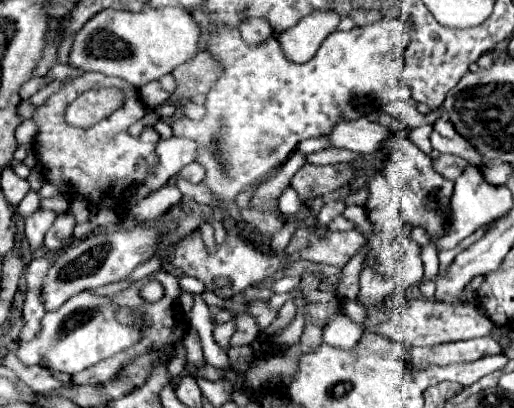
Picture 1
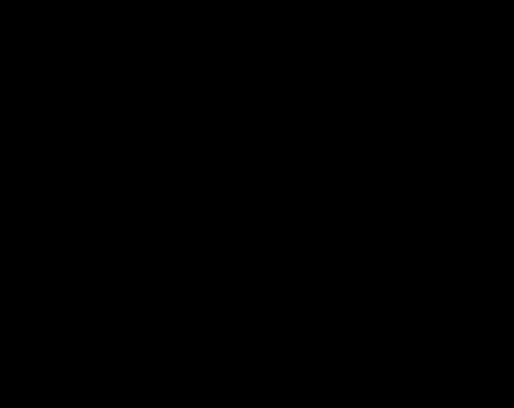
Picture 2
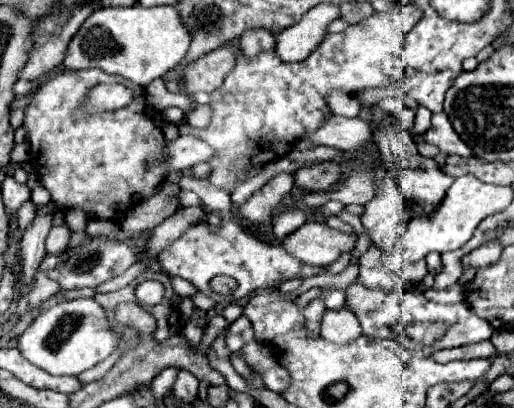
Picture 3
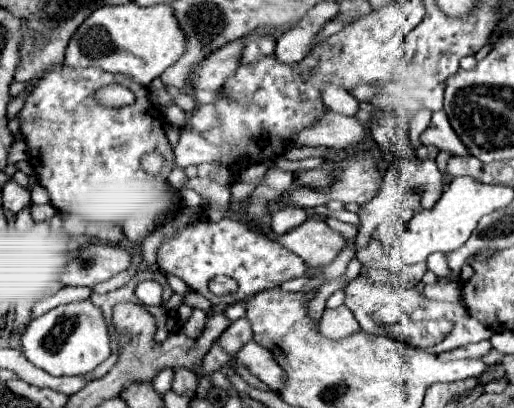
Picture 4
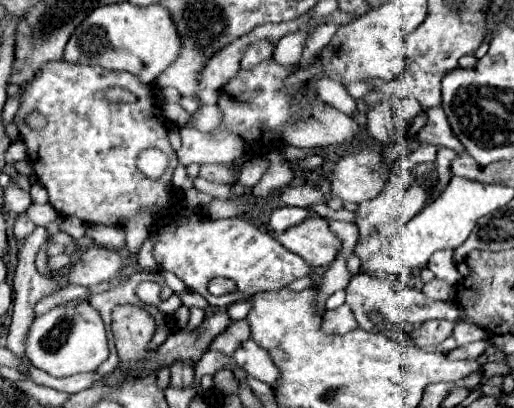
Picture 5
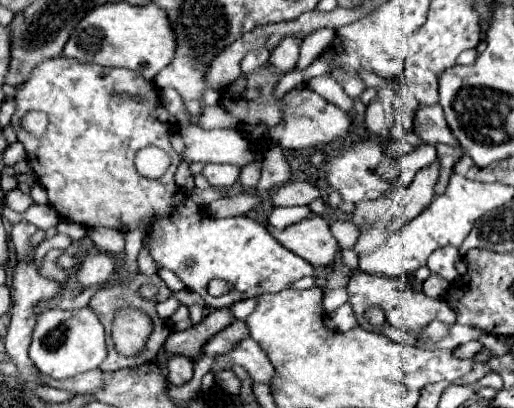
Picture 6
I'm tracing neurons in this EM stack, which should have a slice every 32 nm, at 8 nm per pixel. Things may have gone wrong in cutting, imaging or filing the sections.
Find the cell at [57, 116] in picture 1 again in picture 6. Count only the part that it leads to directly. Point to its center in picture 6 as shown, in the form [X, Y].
[86, 161]

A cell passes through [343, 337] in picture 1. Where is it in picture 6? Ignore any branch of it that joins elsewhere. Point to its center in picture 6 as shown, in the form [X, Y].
[342, 320]

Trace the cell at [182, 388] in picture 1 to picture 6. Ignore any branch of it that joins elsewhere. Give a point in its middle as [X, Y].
[181, 370]

